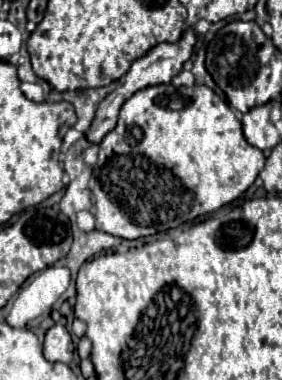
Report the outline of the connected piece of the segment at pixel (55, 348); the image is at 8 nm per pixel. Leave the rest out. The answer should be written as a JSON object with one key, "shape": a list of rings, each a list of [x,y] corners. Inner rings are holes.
{"shape":[[[54,325],[46,331],[44,339],[44,357],[48,361],[60,361],[60,363],[70,363],[74,355],[74,343],[72,335],[66,331],[62,325]]]}

